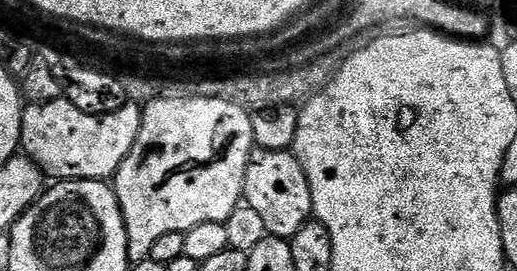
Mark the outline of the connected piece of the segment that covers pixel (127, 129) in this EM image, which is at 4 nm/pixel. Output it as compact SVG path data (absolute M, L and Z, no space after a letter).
M64 98L56 100L55 102L47 102L46 104L29 104L28 107L22 111L21 114L21 148L24 155L28 156L46 177L54 176L54 181L60 182L63 180L103 180L108 181L110 178L116 176L119 166L127 158L127 154L135 146L135 138L139 138L139 126L141 125L141 108L134 103L127 103L118 112L109 113L106 116L92 116L85 114L78 107L73 106L71 102Z

